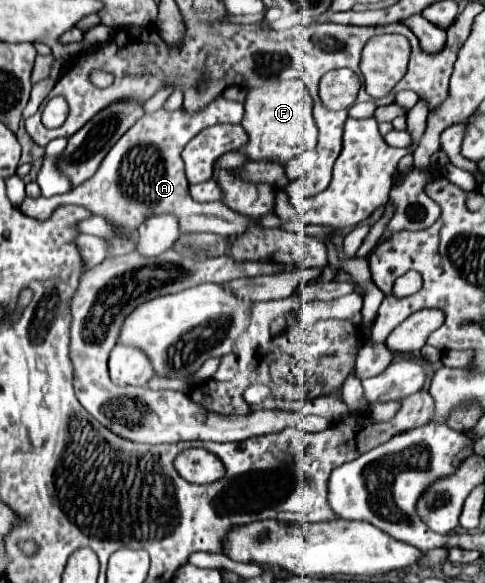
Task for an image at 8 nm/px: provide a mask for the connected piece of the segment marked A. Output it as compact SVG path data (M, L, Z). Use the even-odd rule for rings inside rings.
M223 96L215 98L201 112L189 114L185 110L157 110L153 114L141 116L123 136L121 140L107 152L99 170L83 184L73 188L67 194L59 194L53 198L25 198L21 204L23 214L47 220L51 214L65 204L75 204L87 208L93 216L103 216L117 230L115 236L107 240L107 256L123 256L135 250L135 232L137 228L153 214L173 214L179 222L181 232L213 232L221 236L233 236L247 230L251 224L249 218L239 216L229 210L223 202L219 204L201 204L189 196L189 184L183 170L181 150L187 142L199 134L207 126L215 124L239 124L243 118L243 104L225 100Z

